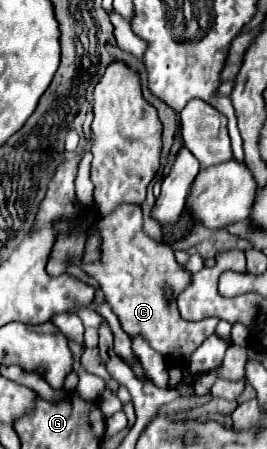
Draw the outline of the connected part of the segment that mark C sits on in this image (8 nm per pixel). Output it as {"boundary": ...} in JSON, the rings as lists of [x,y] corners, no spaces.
{"boundary":[[[123,203],[115,207],[111,215],[97,219],[93,231],[97,231],[101,237],[101,259],[95,263],[85,263],[83,257],[71,257],[69,265],[79,265],[89,277],[97,279],[105,301],[119,317],[119,323],[125,333],[129,333],[131,337],[143,335],[149,345],[165,357],[171,357],[175,353],[175,365],[183,369],[185,359],[203,343],[203,339],[213,333],[219,321],[211,317],[199,323],[189,323],[181,319],[177,303],[169,303],[165,299],[165,285],[169,285],[175,295],[179,295],[191,281],[191,275],[181,265],[177,265],[171,247],[157,243],[143,233],[143,217],[139,205]]]}

